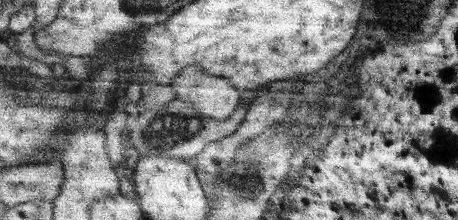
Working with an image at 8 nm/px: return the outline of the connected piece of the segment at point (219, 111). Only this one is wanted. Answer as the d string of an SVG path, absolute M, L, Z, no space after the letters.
M190 65L186 67L174 81L176 91L180 91L179 97L190 104L194 104L203 114L211 118L224 121L232 117L236 110L241 106L242 90L234 85L232 81L228 81L226 77L214 77L208 71L204 71L198 65Z

